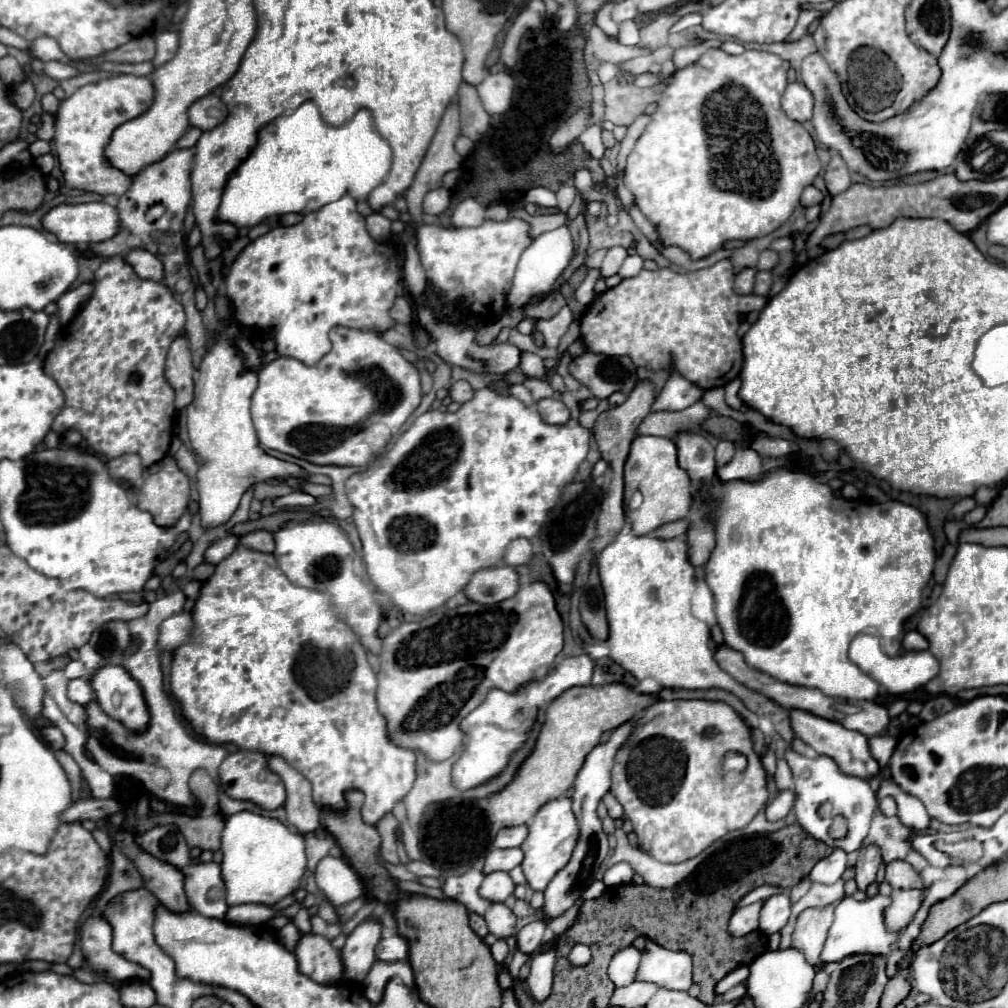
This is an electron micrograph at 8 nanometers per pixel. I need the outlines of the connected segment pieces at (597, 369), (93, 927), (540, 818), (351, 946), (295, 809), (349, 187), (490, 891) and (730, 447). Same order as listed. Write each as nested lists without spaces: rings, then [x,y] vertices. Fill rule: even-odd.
[[[589,351],[573,359],[569,371],[597,399],[607,399],[615,391],[629,395],[639,381],[637,367],[631,365],[629,357],[593,355]]]
[[[103,915],[87,917],[79,929],[79,937],[85,963],[95,973],[101,973],[105,979],[119,983],[131,979],[149,979],[149,971],[137,963],[127,961],[111,949],[113,927]]]
[[[559,797],[555,801],[549,801],[545,807],[541,807],[541,811],[529,819],[529,835],[525,839],[525,843],[521,845],[525,859],[521,863],[523,873],[529,881],[529,885],[535,891],[545,891],[545,887],[549,885],[549,881],[555,877],[555,873],[565,867],[565,863],[571,859],[571,853],[577,845],[577,819],[571,811],[571,799],[567,797]]]
[[[375,917],[359,923],[349,935],[341,949],[341,959],[345,967],[345,979],[363,981],[375,963],[375,945],[383,933],[383,923]]]
[[[269,757],[269,769],[277,773],[285,783],[285,789],[287,789],[285,811],[287,811],[289,823],[297,827],[297,831],[303,835],[317,831],[321,827],[319,807],[311,799],[309,781],[293,767],[289,767],[281,757]]]
[[[305,101],[293,113],[277,117],[273,123],[259,131],[257,147],[229,177],[219,205],[219,219],[231,221],[237,227],[253,227],[271,215],[285,213],[309,213],[319,211],[325,203],[337,201],[343,195],[351,195],[357,201],[365,201],[369,191],[383,183],[391,167],[391,147],[377,133],[369,109],[359,109],[347,123],[335,127],[323,121],[319,107],[313,101]]]
[[[505,871],[489,873],[479,889],[481,897],[485,897],[489,901],[505,901],[509,895],[513,895],[513,891],[515,891],[515,883],[513,883],[511,875]]]
[[[719,441],[719,445],[717,445],[717,455],[715,455],[717,465],[719,465],[719,467],[727,465],[727,463],[733,459],[733,453],[735,453],[735,445],[733,445],[731,441]]]

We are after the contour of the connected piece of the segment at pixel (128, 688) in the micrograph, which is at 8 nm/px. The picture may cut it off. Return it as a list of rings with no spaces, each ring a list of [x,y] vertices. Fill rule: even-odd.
[[[105,665],[101,669],[95,671],[91,685],[97,693],[97,703],[99,707],[113,719],[117,719],[119,723],[123,723],[123,727],[129,733],[141,733],[147,729],[149,725],[149,709],[143,697],[143,691],[139,687],[139,683],[129,675],[129,671],[121,665]]]

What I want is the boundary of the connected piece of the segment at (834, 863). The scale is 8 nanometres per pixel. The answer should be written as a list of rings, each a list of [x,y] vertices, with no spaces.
[[[835,849],[829,857],[821,859],[813,867],[813,871],[809,873],[809,879],[817,883],[835,883],[837,879],[841,879],[845,869],[847,869],[847,853],[841,849]]]

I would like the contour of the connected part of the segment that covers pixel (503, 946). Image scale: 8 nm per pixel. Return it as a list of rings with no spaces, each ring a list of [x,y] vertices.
[[[499,939],[497,943],[491,945],[491,953],[493,953],[493,959],[497,963],[503,963],[503,959],[509,955],[509,947],[507,947],[507,943],[503,939]]]

